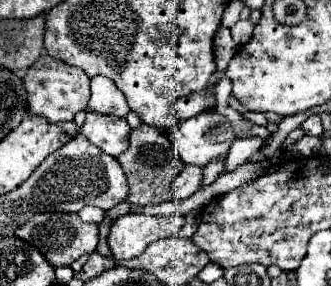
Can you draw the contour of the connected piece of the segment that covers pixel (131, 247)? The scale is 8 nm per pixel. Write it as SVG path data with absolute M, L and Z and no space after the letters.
M128 213L118 217L108 235L108 245L114 259L134 259L144 253L144 249L166 237L176 237L184 225L184 217L152 217Z

